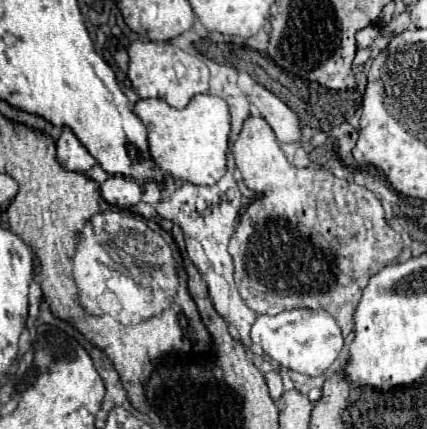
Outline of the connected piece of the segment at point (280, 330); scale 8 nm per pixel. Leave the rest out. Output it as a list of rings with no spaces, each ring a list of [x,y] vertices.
[[[293,309],[283,311],[275,317],[259,315],[251,327],[251,341],[263,349],[267,357],[277,361],[281,367],[293,369],[297,373],[317,377],[325,373],[343,349],[341,327],[323,309]]]

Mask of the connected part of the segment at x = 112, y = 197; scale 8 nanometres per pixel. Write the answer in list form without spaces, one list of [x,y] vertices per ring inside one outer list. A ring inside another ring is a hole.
[[[109,177],[103,185],[101,185],[101,197],[109,203],[109,205],[115,205],[115,207],[133,207],[135,203],[141,201],[143,197],[143,191],[139,189],[137,183],[131,183],[131,179],[125,179],[125,177]]]

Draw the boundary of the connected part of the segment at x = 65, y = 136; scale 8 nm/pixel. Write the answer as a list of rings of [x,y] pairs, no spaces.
[[[63,127],[63,133],[57,139],[57,159],[59,163],[63,163],[63,167],[79,173],[89,171],[95,165],[91,153],[83,147],[83,143],[75,137],[75,133],[69,127]]]

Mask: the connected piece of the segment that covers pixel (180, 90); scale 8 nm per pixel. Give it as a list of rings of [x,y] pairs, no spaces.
[[[133,41],[127,47],[129,53],[129,69],[127,77],[133,85],[133,91],[147,99],[147,97],[157,97],[167,101],[175,109],[185,109],[191,97],[199,93],[207,93],[209,89],[209,71],[207,65],[181,51],[179,47],[173,47],[171,43],[143,43],[143,41]]]

